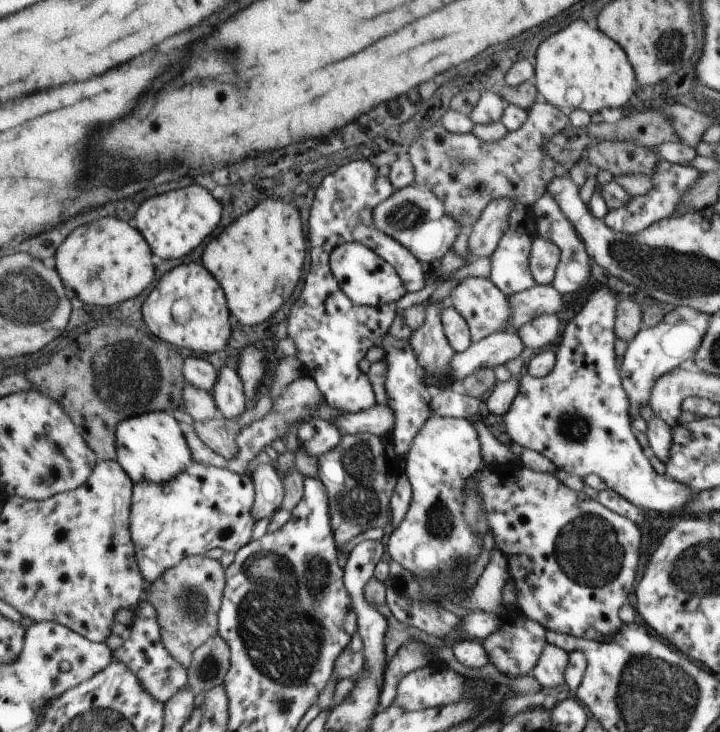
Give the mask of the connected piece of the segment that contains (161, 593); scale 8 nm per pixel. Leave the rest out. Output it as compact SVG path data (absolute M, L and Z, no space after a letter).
M191 555L185 557L177 566L165 571L165 574L150 584L149 600L156 606L157 618L160 619L163 642L172 655L186 667L193 664L196 650L205 642L211 640L219 632L219 610L226 584L226 570L221 566L219 559L215 560L204 555Z

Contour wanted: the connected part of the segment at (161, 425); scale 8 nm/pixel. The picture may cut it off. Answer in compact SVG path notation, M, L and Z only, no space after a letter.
M164 411L128 418L117 427L118 461L128 471L133 482L155 482L165 484L183 474L192 464L193 455L180 422Z

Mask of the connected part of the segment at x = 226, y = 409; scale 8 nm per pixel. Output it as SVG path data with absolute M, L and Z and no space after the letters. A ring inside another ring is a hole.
M227 366L219 370L219 378L212 395L222 416L237 418L245 410L245 396L243 396L241 381L236 371Z

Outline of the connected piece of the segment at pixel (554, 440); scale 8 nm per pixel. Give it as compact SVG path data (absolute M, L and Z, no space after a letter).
M598 284L579 312L563 324L563 335L553 348L553 368L541 378L533 378L527 372L517 379L517 394L507 412L501 415L503 428L515 446L539 452L552 462L557 470L561 469L582 480L598 478L607 489L628 499L633 506L676 517L673 512L681 512L693 500L693 492L688 486L675 482L668 475L657 474L647 462L647 458L641 454L639 444L635 442L627 418L628 394L625 394L624 388L621 388L622 384L619 384L620 374L617 374L613 354L615 296L603 286L605 284Z

